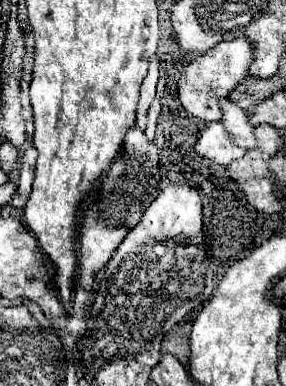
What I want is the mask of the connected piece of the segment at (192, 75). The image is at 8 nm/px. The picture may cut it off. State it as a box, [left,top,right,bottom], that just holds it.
[178,38,254,122]

